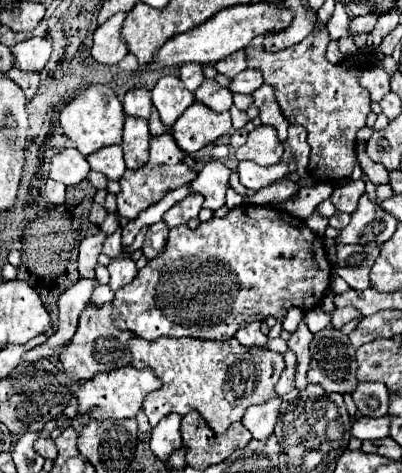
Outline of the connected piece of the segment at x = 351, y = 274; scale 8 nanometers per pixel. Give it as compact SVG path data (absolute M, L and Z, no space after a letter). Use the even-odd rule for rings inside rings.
M338 268L338 276L342 276L352 288L356 290L366 290L372 288L370 284L370 268L364 270L350 270L350 268Z

